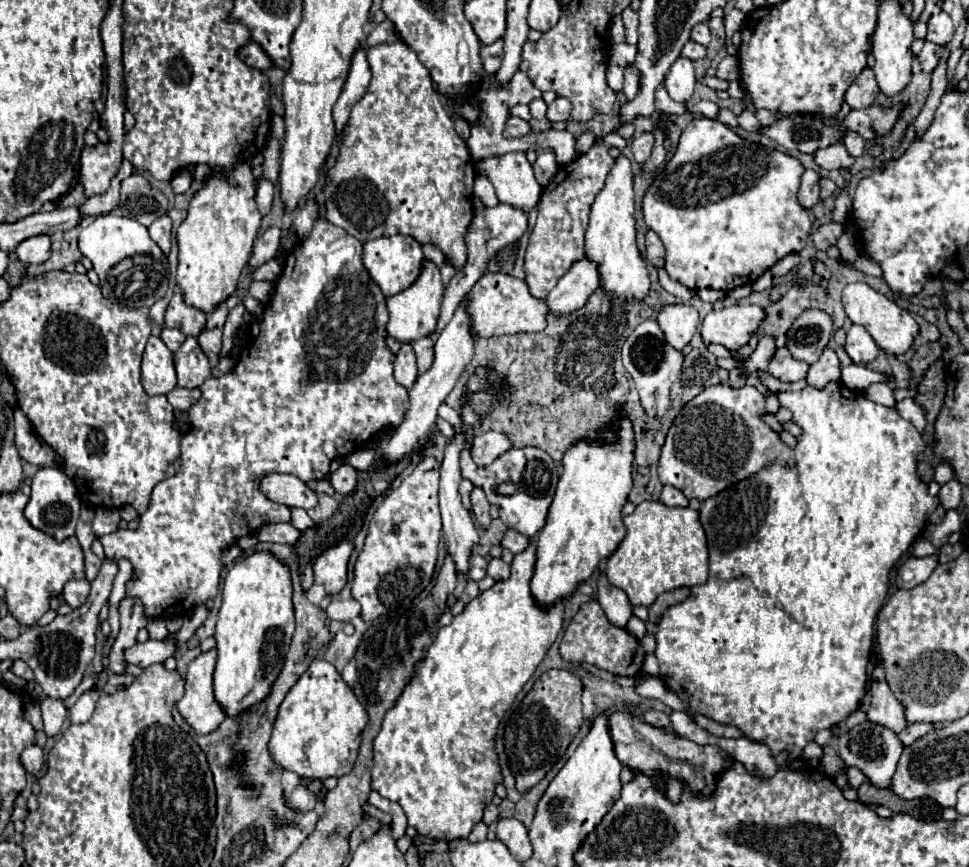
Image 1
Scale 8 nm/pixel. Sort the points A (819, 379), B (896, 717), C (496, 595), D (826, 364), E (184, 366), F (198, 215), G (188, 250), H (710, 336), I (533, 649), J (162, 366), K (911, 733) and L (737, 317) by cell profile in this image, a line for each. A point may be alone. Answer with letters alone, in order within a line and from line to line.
A D
B
C I
E
F G
H L
J
K

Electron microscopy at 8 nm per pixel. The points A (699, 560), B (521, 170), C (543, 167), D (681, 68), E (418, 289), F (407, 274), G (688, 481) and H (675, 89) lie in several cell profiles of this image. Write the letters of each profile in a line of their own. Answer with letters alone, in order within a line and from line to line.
A
B
C
D H
E
F
G

